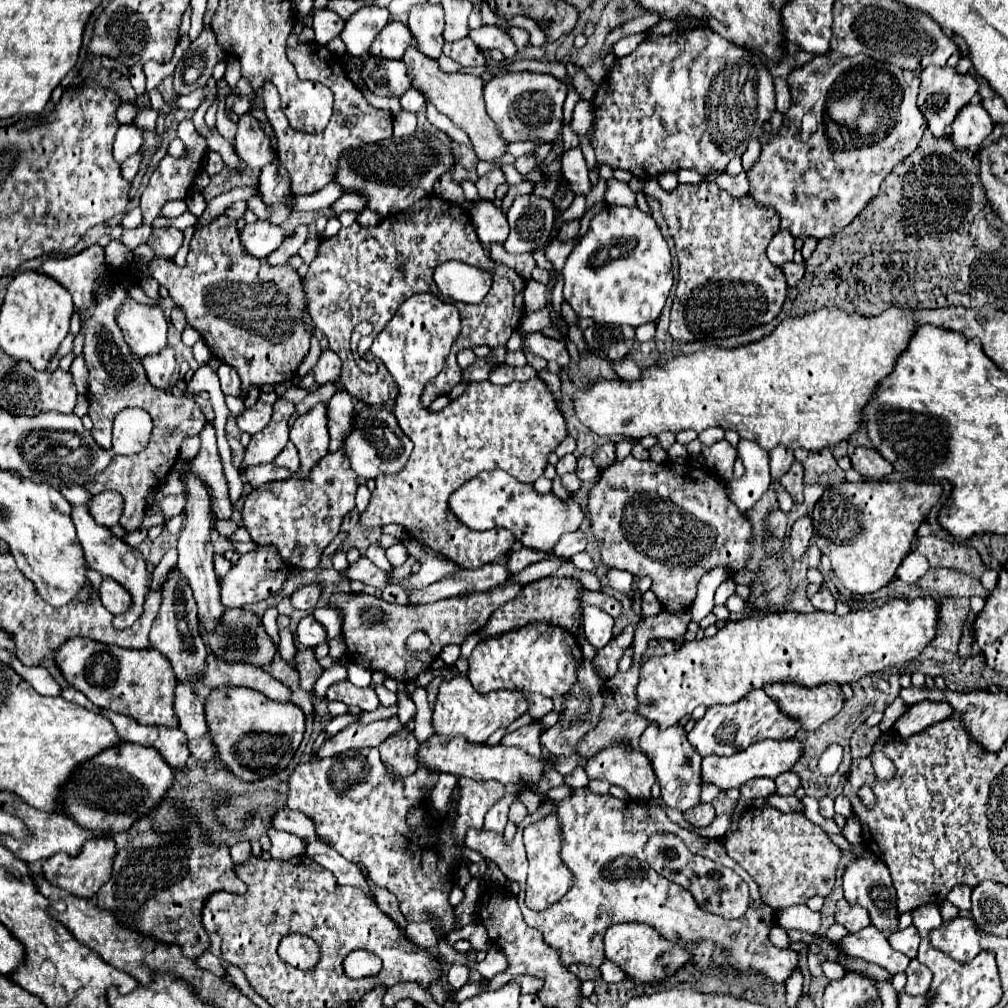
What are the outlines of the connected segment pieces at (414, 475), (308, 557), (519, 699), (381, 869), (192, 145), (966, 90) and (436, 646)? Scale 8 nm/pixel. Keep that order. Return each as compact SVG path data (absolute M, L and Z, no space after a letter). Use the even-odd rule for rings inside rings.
M417 293L397 309L397 313L387 323L387 327L375 337L371 353L385 363L385 367L389 369L389 373L393 375L399 387L393 413L399 421L399 427L405 431L405 435L413 441L415 447L401 473L375 479L375 489L371 493L367 509L359 517L359 527L375 529L385 523L397 523L405 527L413 539L431 547L435 553L459 563L461 567L477 569L509 553L511 545L515 543L515 537L507 529L495 527L487 531L475 531L463 525L461 521L457 521L457 517L449 509L451 493L457 491L465 481L477 477L481 471L491 471L491 469L503 469L521 483L533 483L543 475L549 453L555 451L557 445L567 437L567 425L561 411L557 409L557 403L547 383L541 381L539 377L529 379L525 383L515 381L509 385L493 385L491 381L481 381L481 383L473 381L461 397L453 399L439 413L433 413L431 409L421 405L421 393L425 385L443 369L449 349L453 341L459 337L459 333L461 333L461 317L459 309L453 303L445 303L433 293Z
M339 449L337 453L329 453L325 455L311 471L309 479L299 481L299 479L285 479L285 481L273 481L269 485L257 487L253 489L247 499L245 505L241 509L241 517L243 517L243 527L251 533L253 541L257 545L265 545L271 543L279 549L281 557L297 567L297 569L315 569L321 561L323 549L337 537L339 533L339 525L341 519L345 517L347 511L351 511L355 507L355 491L357 491L357 473L353 473L347 457L343 455L343 451Z
M455 675L451 681L443 681L443 685L439 687L431 725L437 735L447 735L447 737L465 735L473 743L485 743L493 731L509 727L517 717L525 713L527 713L527 701L521 695L521 691L501 689L481 695L467 681L467 675Z
M357 749L347 751L337 757L327 759L315 759L305 765L297 765L289 779L289 809L299 809L305 813L317 829L317 835L325 839L329 845L337 849L347 861L359 863L367 869L371 881L377 887L385 887L391 891L407 921L415 923L429 923L437 935L447 935L455 929L461 929L455 917L455 907L449 903L449 893L455 885L453 871L455 867L467 865L467 861L461 855L461 849L465 847L465 833L469 829L483 829L483 817L485 813L505 795L505 787L499 781L473 781L467 777L459 779L459 801L455 805L455 811L449 811L443 819L433 821L433 829L429 833L419 835L411 825L407 825L407 817L413 807L419 807L425 803L425 799L431 795L435 783L439 779L437 771L427 771L425 767L419 767L409 777L395 777L395 773L381 761L379 749Z
M185 119L177 125L177 137L185 143L185 155L183 157L171 157L171 155L165 155L159 165L155 167L151 179L149 179L149 185L145 187L143 195L141 195L141 211L143 211L143 223L135 229L127 229L123 235L121 235L121 241L129 247L129 249L137 249L139 245L147 243L151 231L153 231L153 221L161 215L161 209L163 205L169 201L169 199L185 199L191 191L191 185L193 185L193 179L197 175L197 171L203 169L203 157L207 155L207 139L195 129L193 121L191 119Z
M929 65L923 69L921 73L921 87L919 87L919 109L925 115L927 127L935 137L943 137L945 129L953 123L955 115L959 113L961 107L965 107L971 97L977 93L977 81L971 75L959 75L955 69L951 67L937 67L937 65Z
M511 585L505 589L489 591L489 593L473 593L467 597L449 597L427 605L397 605L389 603L381 597L373 597L367 593L353 593L349 589L337 591L329 605L341 607L345 611L343 621L343 639L347 643L347 659L371 671L381 671L395 681L415 681L419 673L427 671L429 665L437 659L441 649L449 643L461 645L469 633L481 631L491 613L513 599L519 593L519 585ZM415 629L423 629L431 637L431 649L425 655L413 655L405 649L405 639Z

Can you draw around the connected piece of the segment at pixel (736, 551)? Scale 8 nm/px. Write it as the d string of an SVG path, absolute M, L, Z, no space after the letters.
M629 455L621 463L613 463L601 471L599 481L589 491L587 511L601 561L609 567L625 569L635 577L649 577L653 581L651 591L669 613L687 611L693 605L697 583L707 571L727 567L729 573L737 573L747 565L753 553L753 525L747 515L729 501L725 481L689 463L639 461Z

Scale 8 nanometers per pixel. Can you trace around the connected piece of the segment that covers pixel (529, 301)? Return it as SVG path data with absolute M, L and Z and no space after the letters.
M531 279L525 285L523 297L525 297L525 311L537 311L537 309L547 305L547 287L541 285L539 281Z

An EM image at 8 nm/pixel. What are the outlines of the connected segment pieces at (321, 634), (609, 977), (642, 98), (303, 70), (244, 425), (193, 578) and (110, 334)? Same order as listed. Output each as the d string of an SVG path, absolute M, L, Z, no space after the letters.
M307 615L299 621L299 641L305 645L305 647L317 647L319 643L325 643L327 641L327 631L325 627L313 617L313 615Z
M605 961L599 969L601 969L603 981L607 981L607 983L619 983L625 979L625 973L617 965L613 965L611 961Z
M697 27L697 29L685 29L685 31L673 31L671 35L651 35L645 43L641 43L633 53L627 57L621 57L613 71L601 81L595 99L593 99L593 113L595 113L595 155L597 163L611 165L613 169L627 169L639 179L651 179L667 171L677 171L679 167L683 169L695 169L701 175L707 175L711 171L725 171L727 163L735 157L741 155L747 149L747 143L761 133L761 125L771 117L775 111L775 85L773 77L769 73L769 67L751 51L745 47L733 45L725 41L719 33L713 33L709 27Z
M299 43L295 49L287 51L287 57L295 65L301 79L321 81L335 95L333 117L331 117L329 125L325 127L325 131L319 135L319 133L303 133L303 131L291 129L289 123L285 121L276 87L270 81L266 81L262 87L265 113L275 131L275 137L277 137L277 157L291 177L291 191L293 193L315 193L315 191L323 189L329 181L333 181L337 157L341 155L341 151L357 147L359 143L377 143L377 141L391 137L393 113L371 107L367 103L367 99L363 97L363 93L347 77L343 61L339 57L333 57L323 45Z
M257 401L253 407L245 409L239 417L237 417L237 427L241 431L247 431L247 433L259 433L261 429L267 427L269 419L271 419L271 411L273 407L269 403L263 403L263 401Z
M187 475L185 479L185 491L189 493L189 499L187 499L187 523L181 531L181 537L179 537L179 561L177 561L177 567L179 571L189 579L189 585L193 589L193 595L195 595L195 601L197 601L197 607L199 607L199 617L201 621L205 623L207 629L213 629L217 625L217 619L221 617L223 613L223 605L219 601L219 583L217 583L217 573L213 569L213 545L209 541L209 531L211 531L211 507L209 507L209 495L205 491L205 485L203 481L199 481L197 477L191 477Z
M93 245L69 259L47 259L41 267L41 273L53 277L61 283L71 295L75 309L81 315L81 331L85 335L83 357L89 369L89 417L93 421L93 439L111 449L111 425L119 411L125 407L141 407L153 417L153 437L149 439L149 449L143 449L137 455L113 455L111 465L99 473L85 489L91 493L103 493L115 489L125 497L125 509L121 525L127 531L141 527L145 515L145 497L149 489L157 487L171 467L177 461L181 441L189 435L197 435L205 423L205 415L193 397L177 397L171 391L157 391L147 381L147 375L141 367L141 361L131 353L129 345L123 339L121 327L117 325L117 313L129 297L129 275L133 267L111 269L105 261L105 249Z

